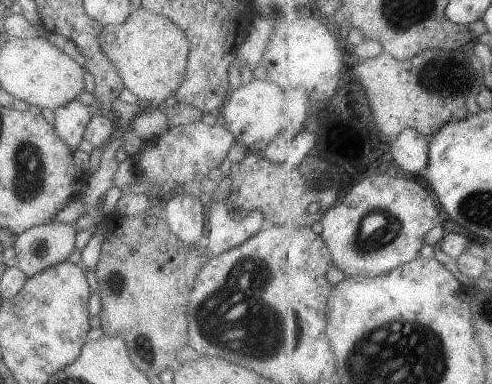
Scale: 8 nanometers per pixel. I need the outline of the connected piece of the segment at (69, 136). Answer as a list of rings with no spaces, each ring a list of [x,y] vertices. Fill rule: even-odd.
[[[70,101],[53,109],[53,130],[56,135],[66,143],[70,151],[74,152],[83,138],[84,130],[92,115],[99,113],[96,104],[83,105],[77,101]]]

